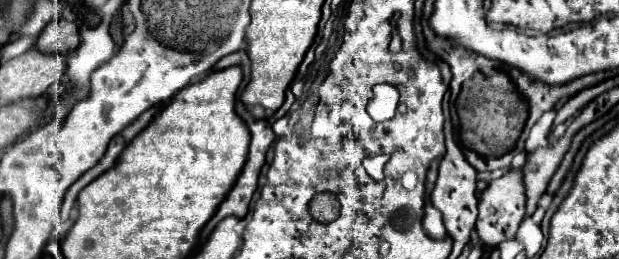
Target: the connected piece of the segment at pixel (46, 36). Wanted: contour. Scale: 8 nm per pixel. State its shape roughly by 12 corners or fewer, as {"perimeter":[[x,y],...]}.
{"perimeter":[[54,19],[36,49],[68,55],[80,45],[78,23]]}

